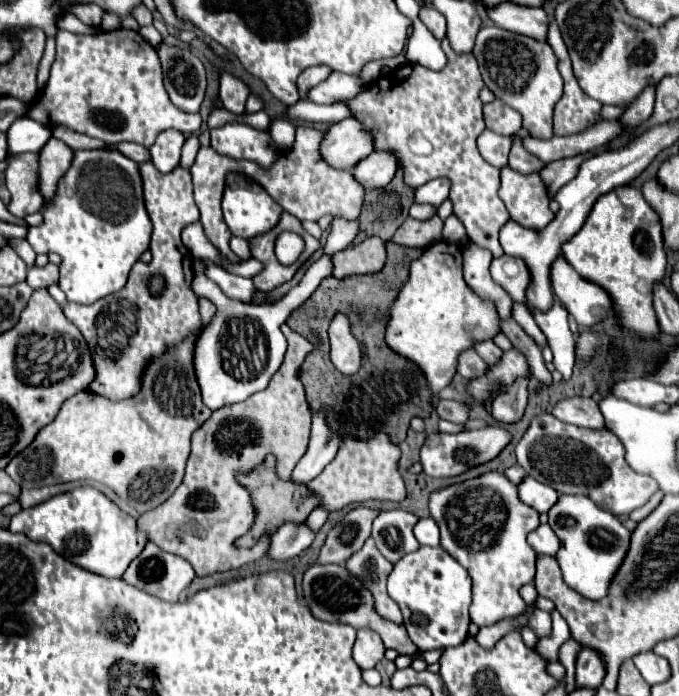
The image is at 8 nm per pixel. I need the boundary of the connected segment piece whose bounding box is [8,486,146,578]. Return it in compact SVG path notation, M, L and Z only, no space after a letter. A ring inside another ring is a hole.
M90 486L58 494L34 508L14 514L8 530L24 534L34 542L46 542L60 556L72 560L72 564L104 578L120 578L130 560L134 560L146 546L146 534L136 530L136 520ZM110 508L116 508L116 512L110 512Z

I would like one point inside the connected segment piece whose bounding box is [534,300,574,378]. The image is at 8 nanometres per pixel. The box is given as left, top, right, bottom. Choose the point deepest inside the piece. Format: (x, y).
(554, 324)

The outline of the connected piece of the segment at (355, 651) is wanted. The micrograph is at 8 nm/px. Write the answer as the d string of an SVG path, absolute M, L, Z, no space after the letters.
M358 630L358 636L352 648L352 658L362 670L366 670L366 668L374 668L384 658L384 650L386 648L376 632Z

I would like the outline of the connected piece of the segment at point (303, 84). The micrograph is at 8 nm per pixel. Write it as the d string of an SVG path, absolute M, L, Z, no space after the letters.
M312 66L312 68L306 68L306 70L300 74L300 78L298 78L298 88L300 88L302 100L304 100L306 92L308 92L308 88L324 82L324 80L330 76L330 72L332 72L332 70L330 70L328 66Z

